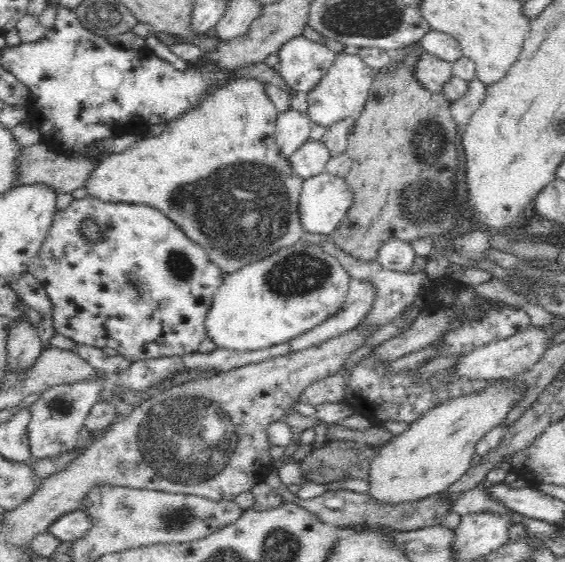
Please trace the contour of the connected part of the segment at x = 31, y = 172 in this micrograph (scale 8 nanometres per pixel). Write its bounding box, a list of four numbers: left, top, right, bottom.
[17,141,104,195]

